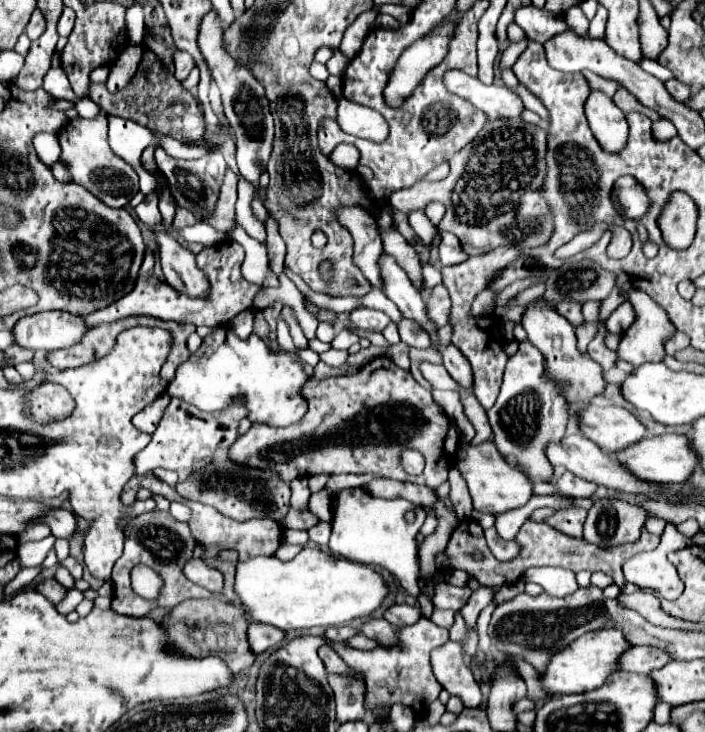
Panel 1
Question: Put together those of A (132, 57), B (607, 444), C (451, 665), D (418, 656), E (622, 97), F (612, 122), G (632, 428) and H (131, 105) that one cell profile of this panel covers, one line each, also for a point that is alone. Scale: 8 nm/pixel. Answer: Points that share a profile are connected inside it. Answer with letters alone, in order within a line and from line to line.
A
B G
C
D
E
F
H

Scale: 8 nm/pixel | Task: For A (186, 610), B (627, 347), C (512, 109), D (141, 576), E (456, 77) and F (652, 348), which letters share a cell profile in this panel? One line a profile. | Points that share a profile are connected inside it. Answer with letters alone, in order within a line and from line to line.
A
B F
C E
D

